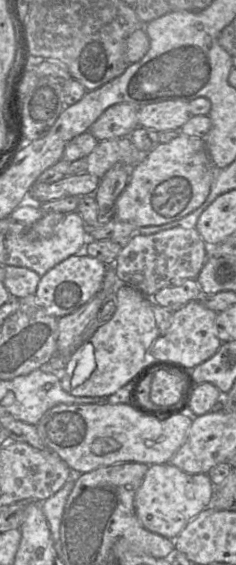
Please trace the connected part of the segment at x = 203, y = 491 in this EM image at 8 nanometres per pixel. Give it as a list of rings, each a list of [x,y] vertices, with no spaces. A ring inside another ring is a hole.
[[[170,463],[149,465],[135,494],[136,515],[147,530],[174,540],[192,519],[209,506],[215,488],[208,474],[188,474]]]

